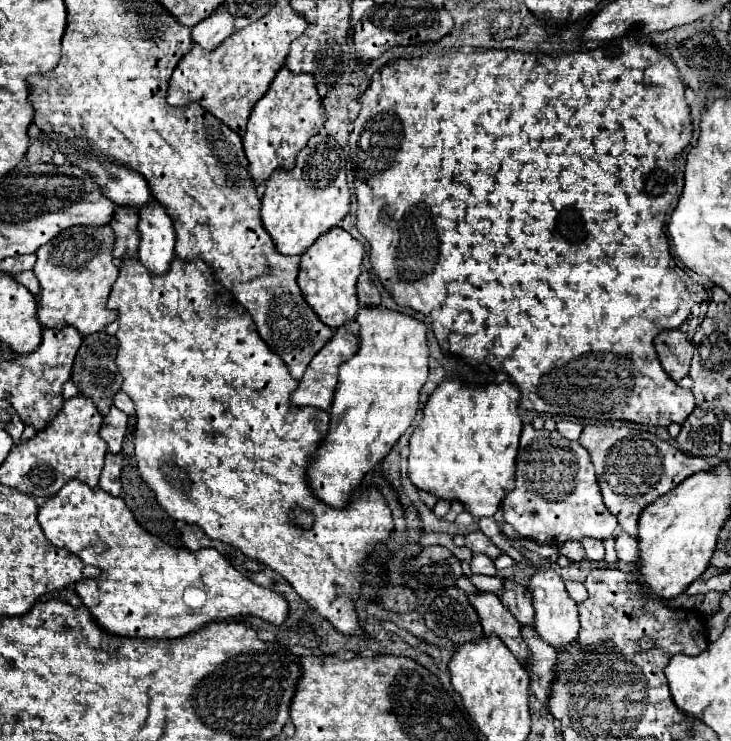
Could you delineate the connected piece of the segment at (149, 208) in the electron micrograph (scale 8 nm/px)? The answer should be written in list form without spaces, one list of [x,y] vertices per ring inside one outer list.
[[[150,200],[146,206],[142,206],[138,216],[138,258],[152,274],[164,274],[170,268],[170,260],[174,258],[176,232],[172,218],[158,200]]]

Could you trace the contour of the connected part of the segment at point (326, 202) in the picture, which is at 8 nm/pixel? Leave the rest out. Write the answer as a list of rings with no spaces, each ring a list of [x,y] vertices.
[[[312,136],[306,148],[300,150],[296,166],[292,170],[274,170],[266,184],[268,188],[262,198],[260,218],[280,254],[302,254],[350,212],[344,152],[338,150],[330,138]]]

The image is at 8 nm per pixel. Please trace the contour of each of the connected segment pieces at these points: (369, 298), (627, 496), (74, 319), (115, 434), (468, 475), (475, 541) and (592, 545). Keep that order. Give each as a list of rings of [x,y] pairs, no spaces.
[[[364,272],[364,274],[358,276],[356,294],[358,294],[358,306],[360,306],[360,308],[364,308],[364,306],[368,306],[368,308],[380,306],[380,294],[378,294],[378,288],[372,284],[368,272]]]
[[[628,424],[586,426],[578,442],[590,452],[606,508],[618,518],[620,528],[630,536],[634,536],[634,528],[638,524],[640,512],[648,504],[652,504],[656,498],[676,488],[688,476],[702,470],[710,470],[710,464],[704,458],[676,454],[676,448],[656,438],[656,434]]]
[[[106,224],[100,228],[66,228],[46,246],[38,248],[38,260],[32,272],[40,282],[36,318],[44,328],[62,330],[64,326],[74,326],[82,336],[90,336],[116,320],[118,314],[106,306],[108,294],[118,276],[118,268],[112,262],[112,246],[114,232]]]
[[[112,406],[110,412],[104,416],[102,428],[100,428],[100,438],[106,440],[108,452],[112,454],[120,452],[126,430],[128,430],[128,416],[122,414],[122,410],[118,410],[116,406]]]
[[[452,378],[442,382],[430,396],[418,430],[410,436],[410,456],[408,456],[408,478],[424,492],[430,492],[438,500],[460,502],[472,516],[494,516],[508,492],[514,490],[516,454],[518,440],[522,432],[522,420],[518,416],[518,388],[510,382],[486,384],[486,386],[466,386]]]
[[[474,532],[466,536],[466,548],[472,550],[474,554],[488,554],[492,560],[498,558],[502,552],[482,534],[482,532]]]
[[[582,538],[580,544],[586,550],[586,558],[588,560],[604,560],[604,544],[602,544],[602,540]]]

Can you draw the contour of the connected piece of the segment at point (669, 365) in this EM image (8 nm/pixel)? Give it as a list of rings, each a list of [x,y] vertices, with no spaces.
[[[666,330],[656,336],[654,346],[664,372],[674,382],[680,382],[690,370],[690,360],[694,352],[692,342],[682,330]]]

